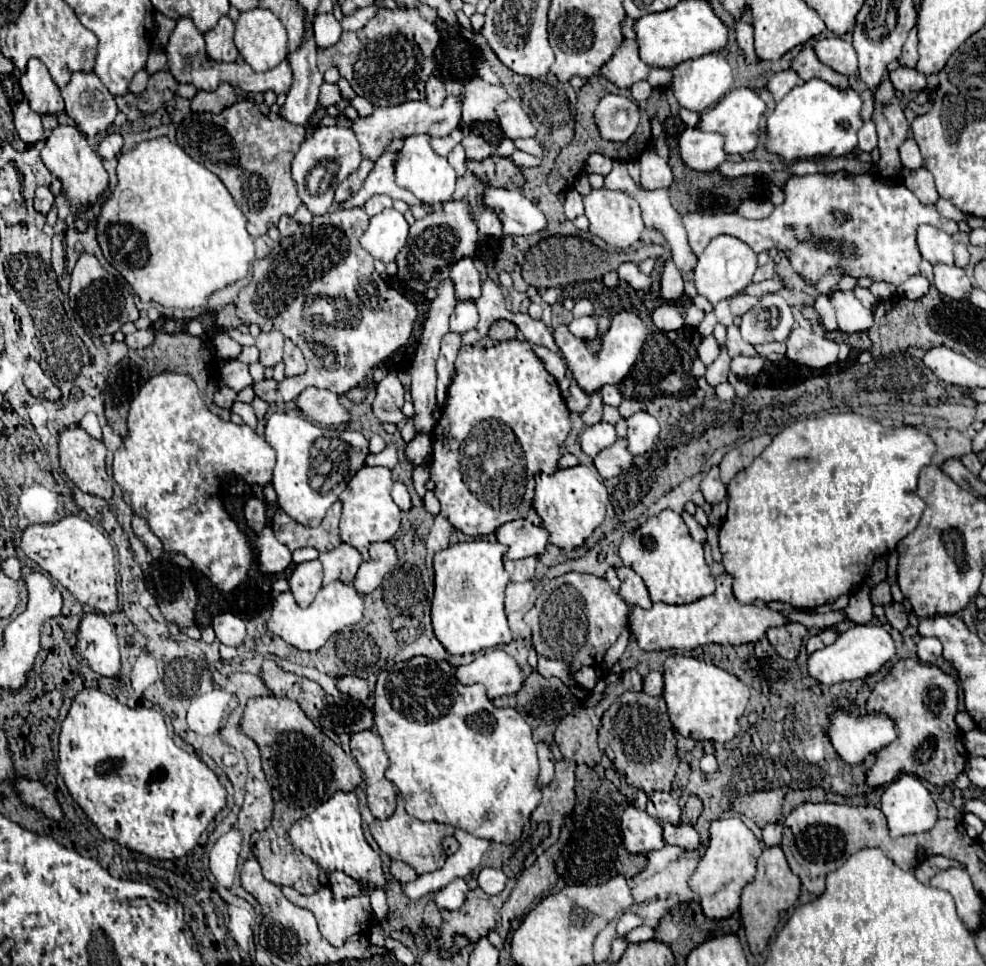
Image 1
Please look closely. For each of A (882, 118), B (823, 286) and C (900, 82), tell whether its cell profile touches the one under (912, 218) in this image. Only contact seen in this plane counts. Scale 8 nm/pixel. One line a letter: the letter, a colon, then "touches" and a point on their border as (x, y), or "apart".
A: touches (886, 177)
B: touches (828, 273)
C: apart

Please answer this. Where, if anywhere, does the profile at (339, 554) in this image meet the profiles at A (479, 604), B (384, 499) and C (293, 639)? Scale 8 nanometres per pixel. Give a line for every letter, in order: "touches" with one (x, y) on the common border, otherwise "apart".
A: apart
B: touches (354, 548)
C: touches (337, 580)

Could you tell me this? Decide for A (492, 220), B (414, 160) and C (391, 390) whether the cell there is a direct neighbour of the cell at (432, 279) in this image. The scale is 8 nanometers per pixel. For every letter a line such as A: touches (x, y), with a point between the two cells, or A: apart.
A: touches (477, 226)
B: touches (442, 203)
C: apart

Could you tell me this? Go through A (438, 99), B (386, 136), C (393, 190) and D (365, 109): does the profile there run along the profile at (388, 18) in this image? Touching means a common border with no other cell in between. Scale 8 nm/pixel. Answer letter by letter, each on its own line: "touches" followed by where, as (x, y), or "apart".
A: touches (425, 85)
B: touches (400, 103)
C: apart
D: touches (366, 99)

